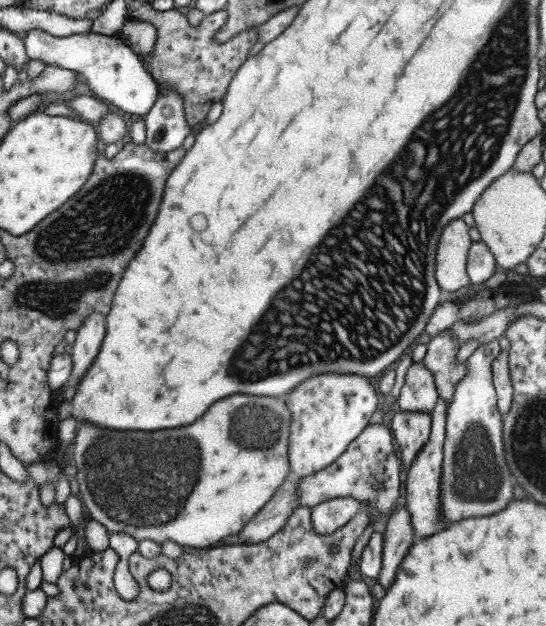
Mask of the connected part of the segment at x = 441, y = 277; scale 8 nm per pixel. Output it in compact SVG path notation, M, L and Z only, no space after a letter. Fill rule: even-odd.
M459 218L450 220L440 232L435 251L435 281L445 295L467 286L466 258L471 239L468 226Z

